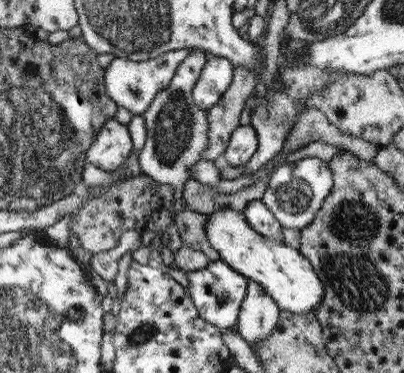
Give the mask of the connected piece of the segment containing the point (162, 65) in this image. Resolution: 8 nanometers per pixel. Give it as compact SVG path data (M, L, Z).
M179 49L159 55L154 59L142 61L115 58L105 68L106 92L113 98L117 105L128 109L133 116L143 114L147 111L149 105L151 105L155 95L171 83L177 67L181 65L181 62L190 53L192 53L192 49Z

